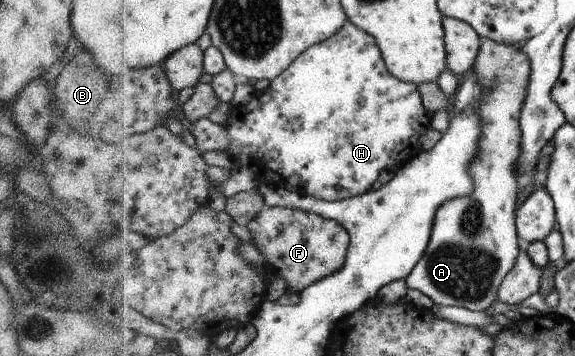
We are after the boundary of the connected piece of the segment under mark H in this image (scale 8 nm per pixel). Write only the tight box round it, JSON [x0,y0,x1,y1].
[193,20,427,201]

